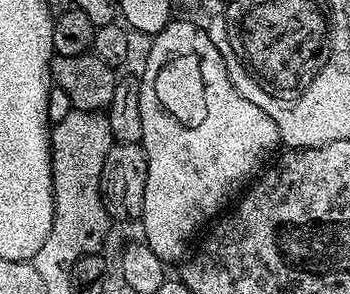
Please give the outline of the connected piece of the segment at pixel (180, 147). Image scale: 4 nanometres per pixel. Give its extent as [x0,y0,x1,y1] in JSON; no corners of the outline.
[139,20,282,263]

